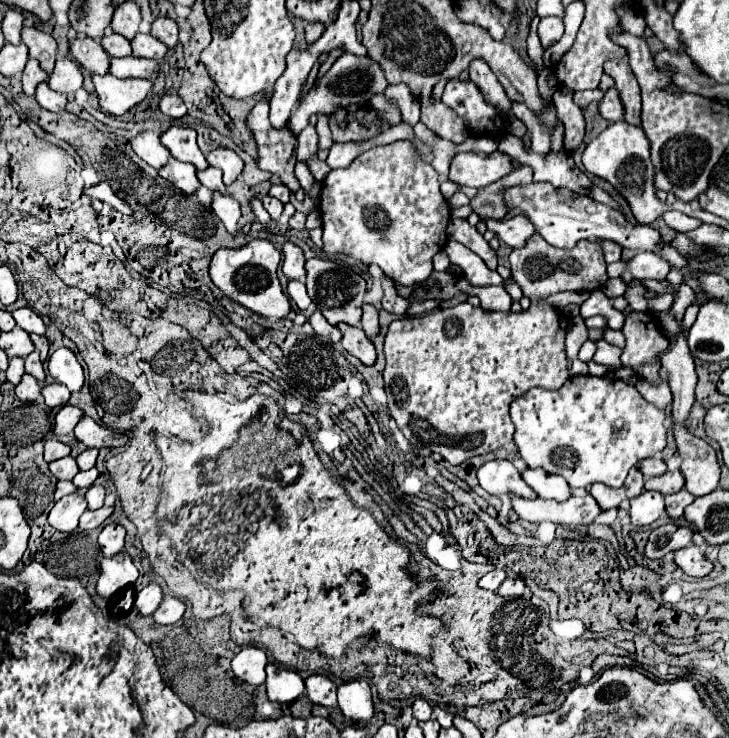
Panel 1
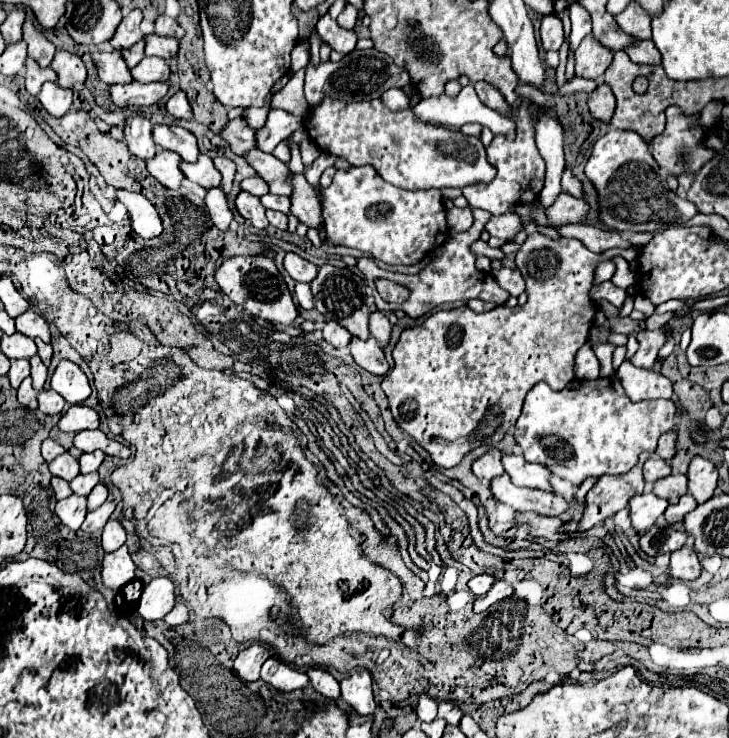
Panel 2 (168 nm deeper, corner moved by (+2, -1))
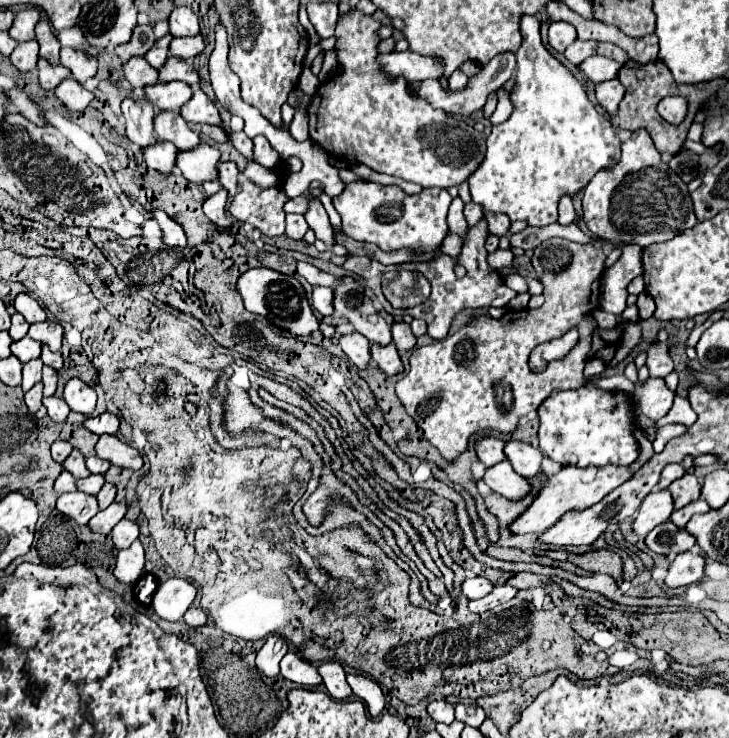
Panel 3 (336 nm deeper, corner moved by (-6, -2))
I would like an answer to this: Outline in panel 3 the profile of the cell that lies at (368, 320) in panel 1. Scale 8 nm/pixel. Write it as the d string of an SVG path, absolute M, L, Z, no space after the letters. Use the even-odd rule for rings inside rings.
M393 322L391 334L393 334L393 344L397 346L399 354L403 354L415 346L415 336L413 336L409 324L405 324L405 322Z

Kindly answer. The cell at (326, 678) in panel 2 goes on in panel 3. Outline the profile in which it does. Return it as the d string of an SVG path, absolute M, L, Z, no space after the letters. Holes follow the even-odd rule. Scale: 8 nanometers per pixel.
M325 662L319 666L319 674L323 678L323 684L327 688L327 692L337 698L337 700L343 700L343 698L349 698L351 696L351 688L347 686L347 680L345 680L345 670L339 662Z

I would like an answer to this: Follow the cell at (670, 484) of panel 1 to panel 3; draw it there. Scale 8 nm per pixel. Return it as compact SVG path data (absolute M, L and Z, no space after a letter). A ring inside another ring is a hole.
M685 472L685 476L681 476L679 480L675 480L675 482L669 486L669 492L671 492L673 500L675 500L675 508L683 508L683 506L687 506L689 502L693 502L693 500L699 498L699 494L701 494L701 484L699 484L699 480L697 480L693 474Z

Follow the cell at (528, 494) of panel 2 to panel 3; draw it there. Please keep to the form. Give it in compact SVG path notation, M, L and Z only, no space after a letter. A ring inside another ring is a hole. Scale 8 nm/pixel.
M507 460L487 468L487 472L483 476L483 482L511 502L527 498L533 490L533 486L527 482L527 478L515 474L515 470L511 468L511 464Z

